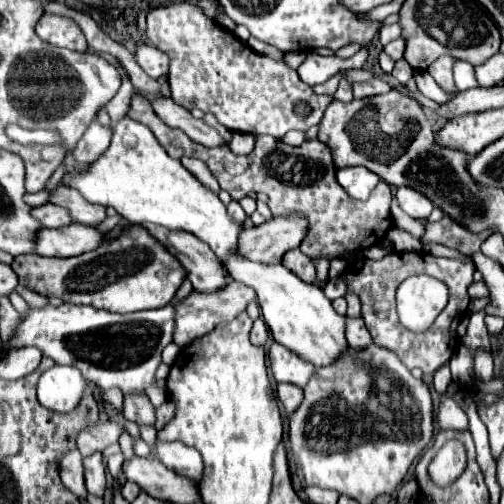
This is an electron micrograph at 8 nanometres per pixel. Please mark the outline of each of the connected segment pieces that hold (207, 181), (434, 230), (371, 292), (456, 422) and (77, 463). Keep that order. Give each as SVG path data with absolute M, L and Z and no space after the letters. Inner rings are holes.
M183 157L181 159L181 163L185 165L185 169L189 169L203 185L207 185L209 189L213 189L215 193L219 191L219 183L217 183L217 179L213 177L213 173L207 169L207 165L203 163L203 161L199 161L199 159L189 159L189 157Z
M443 217L437 223L427 223L425 225L425 237L423 241L433 241L433 243L443 243L447 247L453 247L457 251L461 251L463 255L471 255L475 251L479 251L481 243L489 237L489 233L469 233L467 229L463 229L461 225L457 225L455 221L451 221L449 217Z
M395 251L395 253L385 255L381 261L363 259L363 261L357 261L353 265L349 265L347 271L345 271L345 277L347 277L349 291L359 293L359 297L361 297L361 305L363 305L361 315L365 319L365 325L371 333L373 343L397 353L397 357L409 369L419 367L423 373L431 375L433 371L437 371L439 367L449 363L451 355L457 349L457 325L463 319L463 315L467 313L469 301L471 301L467 289L473 283L473 273L475 273L473 263L461 263L457 259L433 257L427 251L419 251L419 253L397 253ZM421 273L433 275L433 277L447 283L447 287L449 287L449 305L447 305L447 311L443 311L441 317L437 317L437 321L433 323L433 329L429 329L425 333L413 333L397 321L395 291L397 291L397 287L403 279L407 279L411 275L421 275Z
M449 395L441 397L441 405L439 405L439 413L437 413L437 423L439 423L441 429L467 429L469 427L465 411Z
M71 449L63 453L59 459L59 475L63 485L73 491L77 497L85 497L85 479L83 479L83 465L81 465L81 453L77 449Z

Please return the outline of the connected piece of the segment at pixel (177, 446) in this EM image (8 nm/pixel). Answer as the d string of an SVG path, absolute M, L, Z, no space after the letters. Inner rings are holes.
M155 439L153 455L171 471L199 481L203 475L203 461L197 449L183 445L181 441Z

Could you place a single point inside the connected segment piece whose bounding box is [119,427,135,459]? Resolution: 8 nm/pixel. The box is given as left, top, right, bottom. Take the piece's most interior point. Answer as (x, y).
(126, 444)

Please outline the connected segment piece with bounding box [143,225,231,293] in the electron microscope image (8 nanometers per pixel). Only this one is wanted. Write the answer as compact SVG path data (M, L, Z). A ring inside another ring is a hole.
M143 225L155 239L163 241L163 245L181 261L181 265L189 271L189 281L193 283L193 289L197 293L215 293L219 289L223 289L225 285L231 283L231 275L227 273L227 269L221 265L221 261L215 257L215 253L211 253L211 249L199 241L197 237L193 237L191 233L185 231L169 231L167 227L161 225Z

